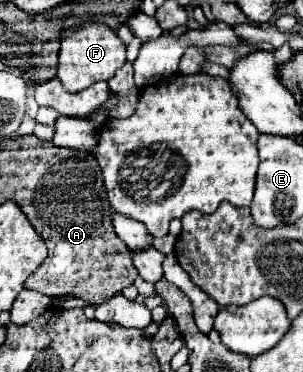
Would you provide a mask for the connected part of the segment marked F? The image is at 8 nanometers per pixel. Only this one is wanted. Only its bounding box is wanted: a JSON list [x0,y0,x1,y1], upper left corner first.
[56,22,126,92]

